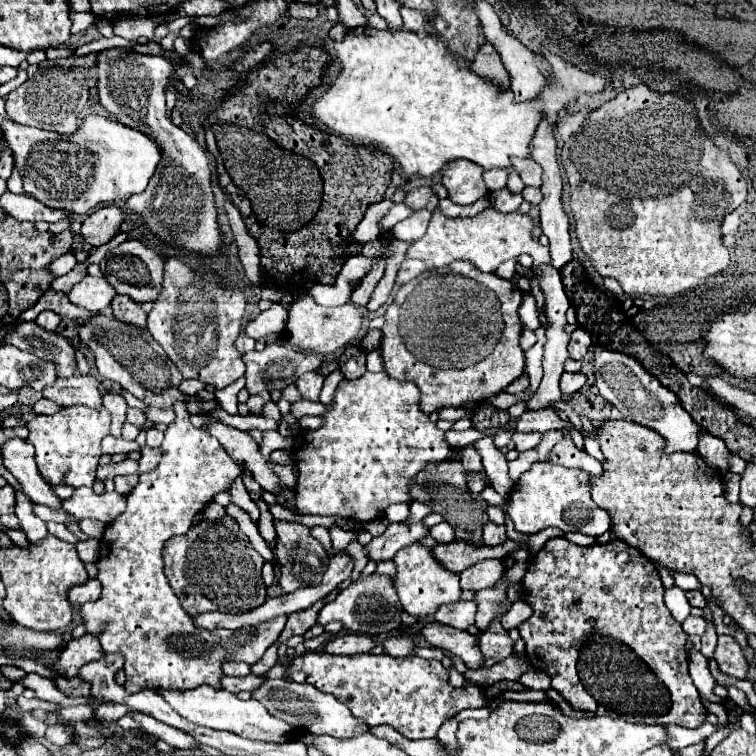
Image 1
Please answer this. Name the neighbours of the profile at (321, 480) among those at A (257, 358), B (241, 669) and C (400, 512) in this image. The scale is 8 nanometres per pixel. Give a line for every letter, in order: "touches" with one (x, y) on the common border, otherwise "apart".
A: apart
B: apart
C: touches (393, 504)

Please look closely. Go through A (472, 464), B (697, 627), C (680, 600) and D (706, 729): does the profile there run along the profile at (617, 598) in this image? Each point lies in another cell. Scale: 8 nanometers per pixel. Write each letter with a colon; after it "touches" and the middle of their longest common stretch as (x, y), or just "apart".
A: apart
B: touches (682, 628)
C: touches (668, 608)
D: touches (686, 726)

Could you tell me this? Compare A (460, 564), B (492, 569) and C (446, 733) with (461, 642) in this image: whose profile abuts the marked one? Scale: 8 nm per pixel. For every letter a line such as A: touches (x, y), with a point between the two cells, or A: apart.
A: apart
B: apart
C: apart

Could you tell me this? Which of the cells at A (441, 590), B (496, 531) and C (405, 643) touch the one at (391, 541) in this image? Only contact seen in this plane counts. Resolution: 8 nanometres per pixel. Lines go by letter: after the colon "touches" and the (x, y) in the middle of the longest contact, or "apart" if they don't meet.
A: touches (404, 547)
B: apart
C: apart

